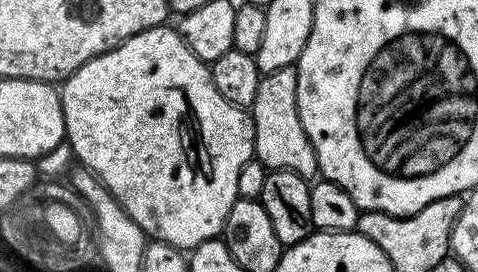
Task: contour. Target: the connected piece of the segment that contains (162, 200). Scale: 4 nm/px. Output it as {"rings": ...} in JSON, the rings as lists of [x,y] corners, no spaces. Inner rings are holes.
{"rings":[[[163,25],[144,30],[138,36],[130,36],[130,40],[126,40],[118,48],[82,64],[82,68],[78,68],[78,72],[74,72],[69,78],[64,79],[59,87],[60,103],[64,113],[66,142],[67,145],[72,145],[72,150],[76,153],[77,160],[80,161],[77,163],[91,174],[95,174],[96,179],[119,200],[120,207],[132,217],[134,224],[138,224],[138,228],[144,230],[149,239],[155,240],[157,243],[168,243],[177,251],[188,252],[192,247],[217,237],[223,231],[228,213],[231,212],[236,200],[240,198],[238,172],[242,172],[242,168],[247,162],[253,161],[256,145],[249,111],[230,104],[230,100],[226,100],[226,96],[222,96],[222,92],[218,92],[218,88],[214,88],[209,63],[194,56],[194,52],[190,52],[190,48],[175,29],[168,29],[167,25]]]}

